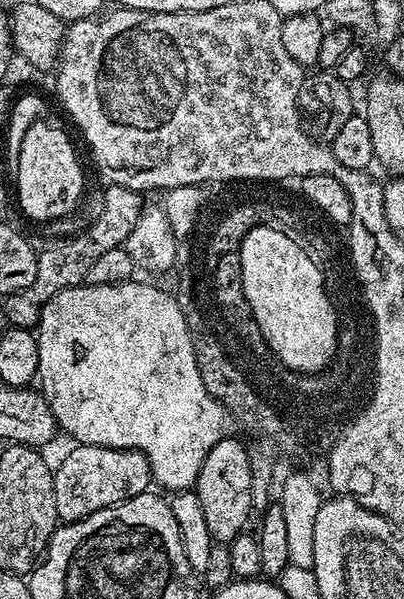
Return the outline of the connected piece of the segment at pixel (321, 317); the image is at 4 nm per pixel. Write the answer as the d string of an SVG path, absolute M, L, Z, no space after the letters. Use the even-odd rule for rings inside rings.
M275 228L252 230L237 255L251 314L262 323L263 332L282 359L298 368L325 363L333 347L336 313L326 296L321 270L296 241Z

